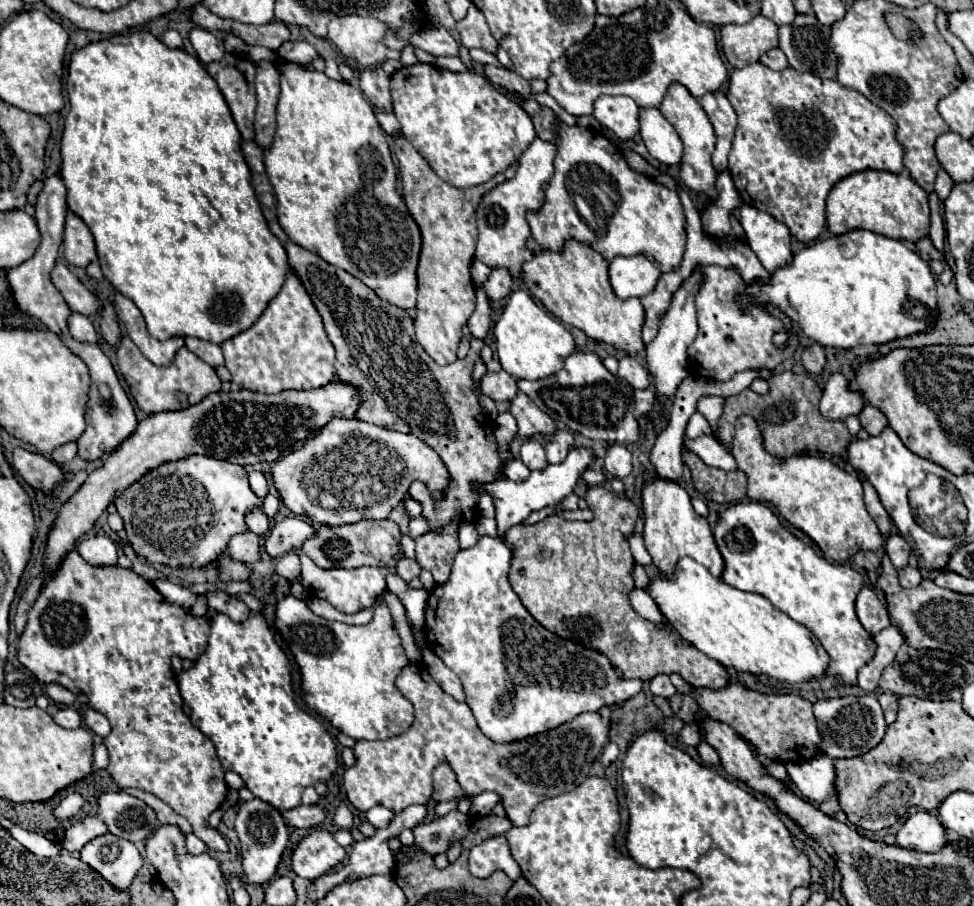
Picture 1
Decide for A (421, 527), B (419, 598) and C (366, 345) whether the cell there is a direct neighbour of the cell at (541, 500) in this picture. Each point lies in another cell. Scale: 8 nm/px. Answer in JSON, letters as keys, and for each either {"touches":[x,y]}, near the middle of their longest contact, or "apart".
{"A":"apart","B":"apart","C":{"touches":[481,482]}}

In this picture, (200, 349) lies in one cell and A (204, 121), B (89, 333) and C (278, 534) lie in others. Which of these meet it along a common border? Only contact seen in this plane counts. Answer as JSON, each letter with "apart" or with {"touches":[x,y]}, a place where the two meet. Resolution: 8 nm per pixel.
{"A":{"touches":[202,339]},"B":"apart","C":"apart"}

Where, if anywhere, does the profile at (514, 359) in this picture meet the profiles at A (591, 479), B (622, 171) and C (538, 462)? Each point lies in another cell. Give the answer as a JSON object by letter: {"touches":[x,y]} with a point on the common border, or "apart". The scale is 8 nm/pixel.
{"A":"apart","B":"apart","C":"apart"}

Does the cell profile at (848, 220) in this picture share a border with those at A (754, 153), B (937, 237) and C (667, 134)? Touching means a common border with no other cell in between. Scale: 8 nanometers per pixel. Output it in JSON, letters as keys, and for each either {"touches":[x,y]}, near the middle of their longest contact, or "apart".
{"A":{"touches":[846,176]},"B":{"touches":[930,213]},"C":"apart"}

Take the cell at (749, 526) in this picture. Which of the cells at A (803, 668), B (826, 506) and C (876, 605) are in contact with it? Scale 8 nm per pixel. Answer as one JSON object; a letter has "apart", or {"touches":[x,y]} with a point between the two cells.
{"A":{"touches":[786,615]},"B":{"touches":[756,501]},"C":{"touches":[857,615]}}

